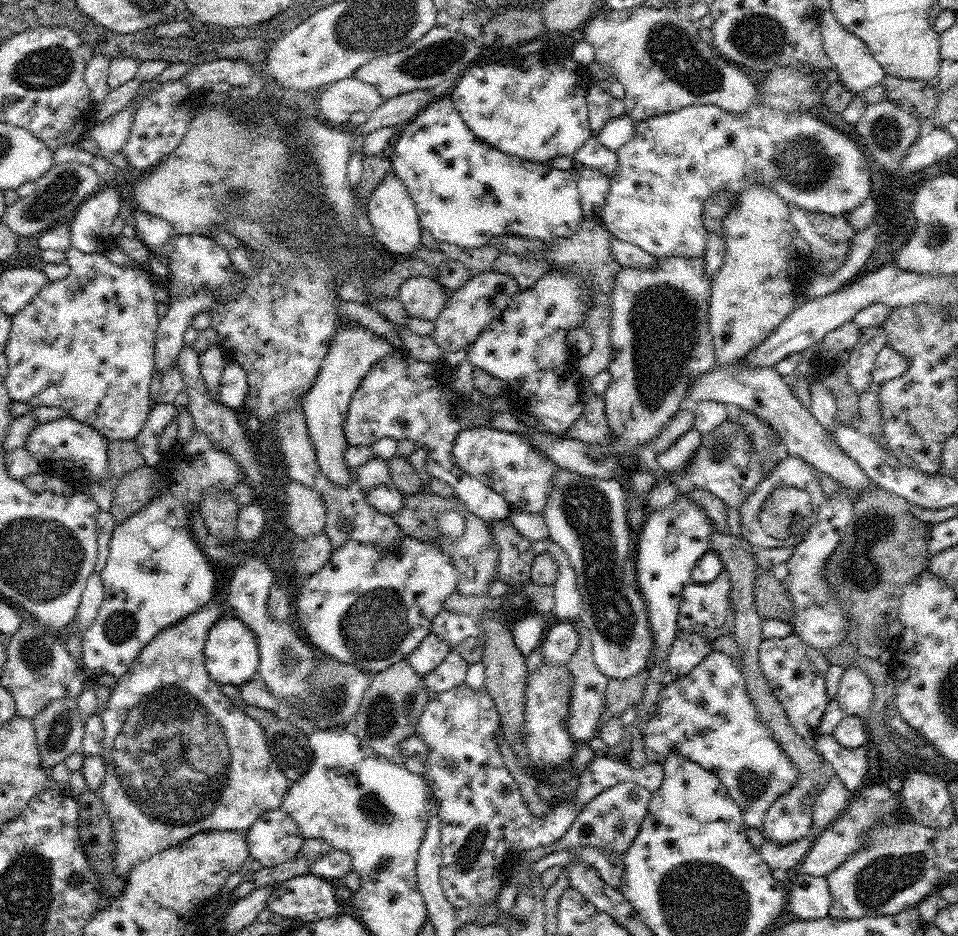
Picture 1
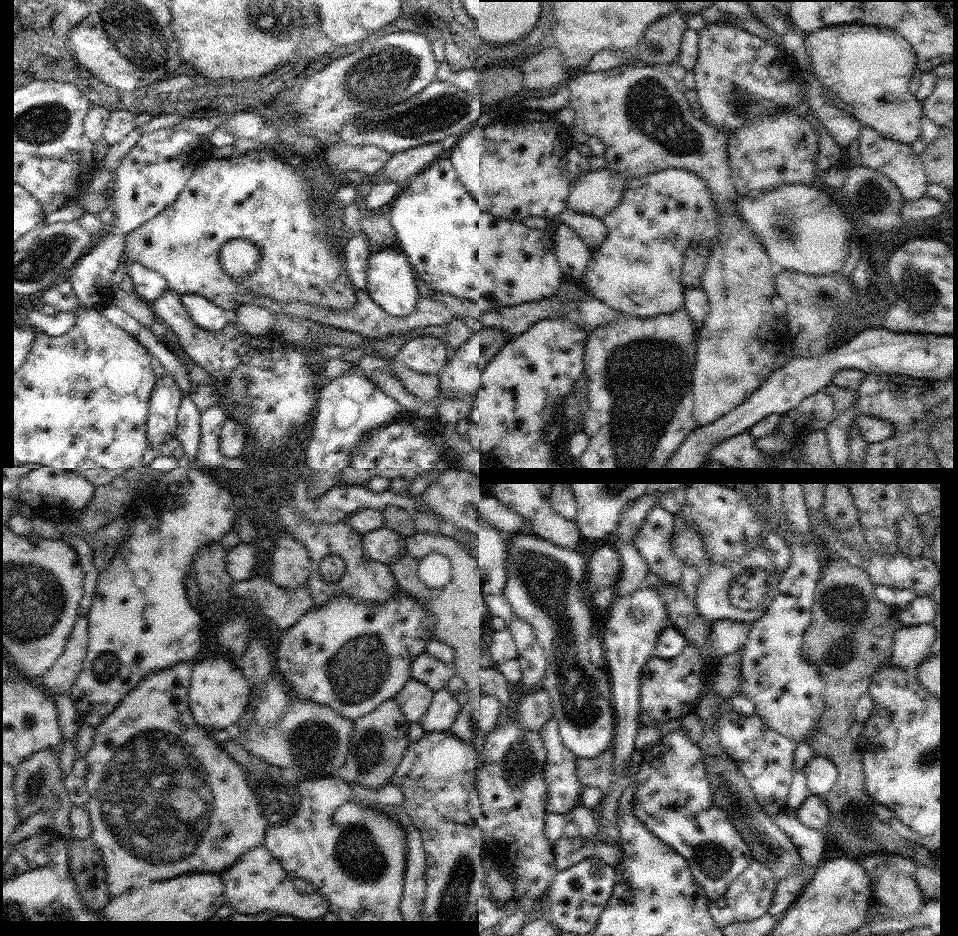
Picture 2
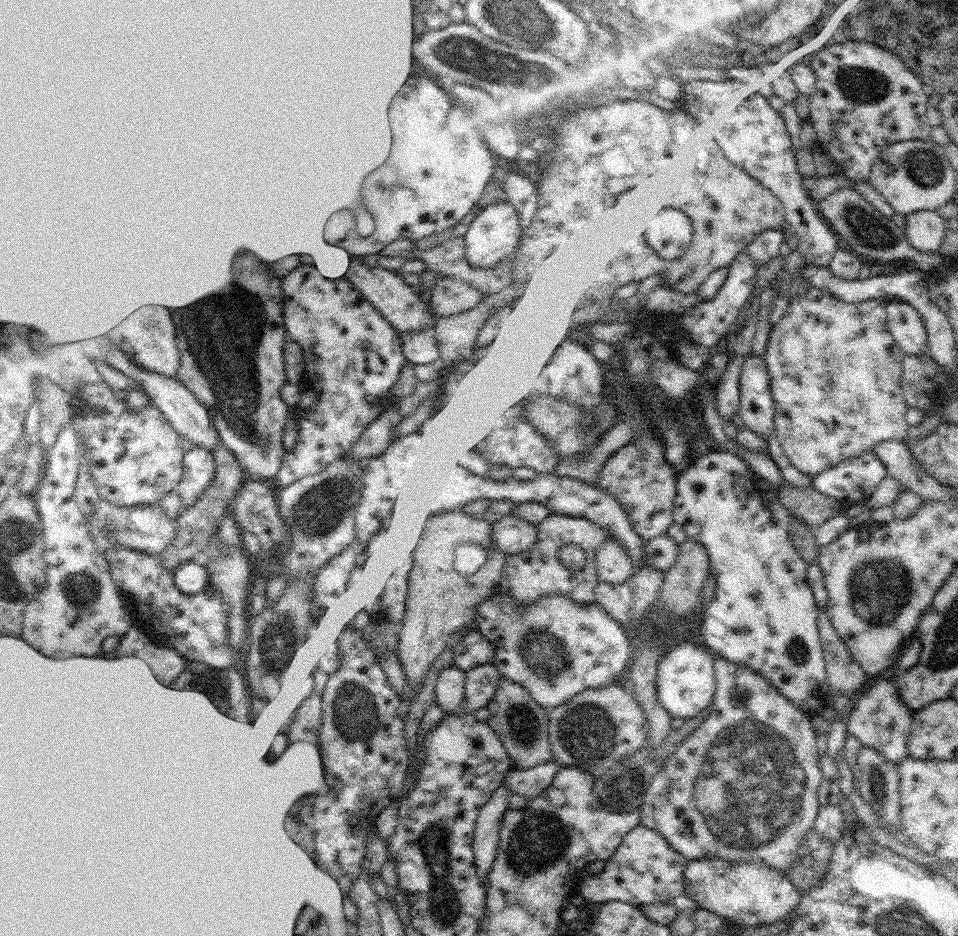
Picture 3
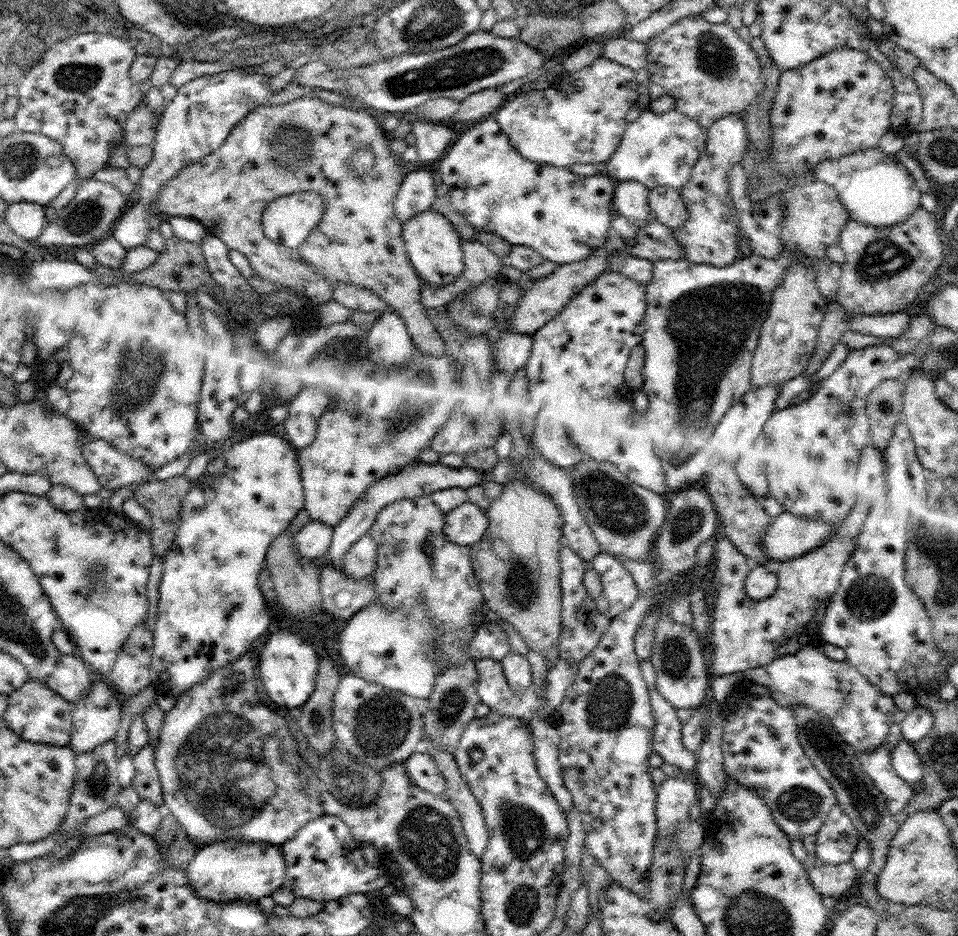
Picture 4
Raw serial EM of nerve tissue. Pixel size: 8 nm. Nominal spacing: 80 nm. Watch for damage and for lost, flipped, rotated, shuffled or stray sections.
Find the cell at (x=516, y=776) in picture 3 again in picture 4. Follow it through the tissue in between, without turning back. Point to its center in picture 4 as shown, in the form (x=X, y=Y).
(x=421, y=767)

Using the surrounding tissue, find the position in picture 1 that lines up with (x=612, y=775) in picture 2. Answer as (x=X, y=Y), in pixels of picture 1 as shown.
(x=647, y=699)

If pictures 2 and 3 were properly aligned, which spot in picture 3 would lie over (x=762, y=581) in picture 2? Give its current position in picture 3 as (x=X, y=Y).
(x=95, y=518)

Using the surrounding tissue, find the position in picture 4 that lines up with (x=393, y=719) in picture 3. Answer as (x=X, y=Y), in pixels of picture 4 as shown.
(x=572, y=712)

